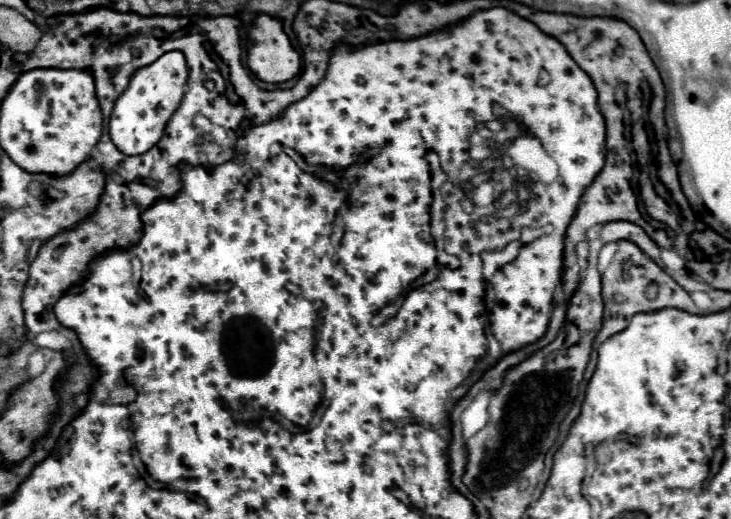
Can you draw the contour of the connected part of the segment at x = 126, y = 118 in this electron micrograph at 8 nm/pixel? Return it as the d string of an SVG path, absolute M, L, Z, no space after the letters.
M167 52L167 56L161 56L159 60L155 60L155 64L139 68L139 72L135 72L135 76L131 78L127 90L115 102L111 114L113 144L127 156L137 156L151 150L165 134L169 118L177 112L185 94L185 82L187 64L181 52Z

